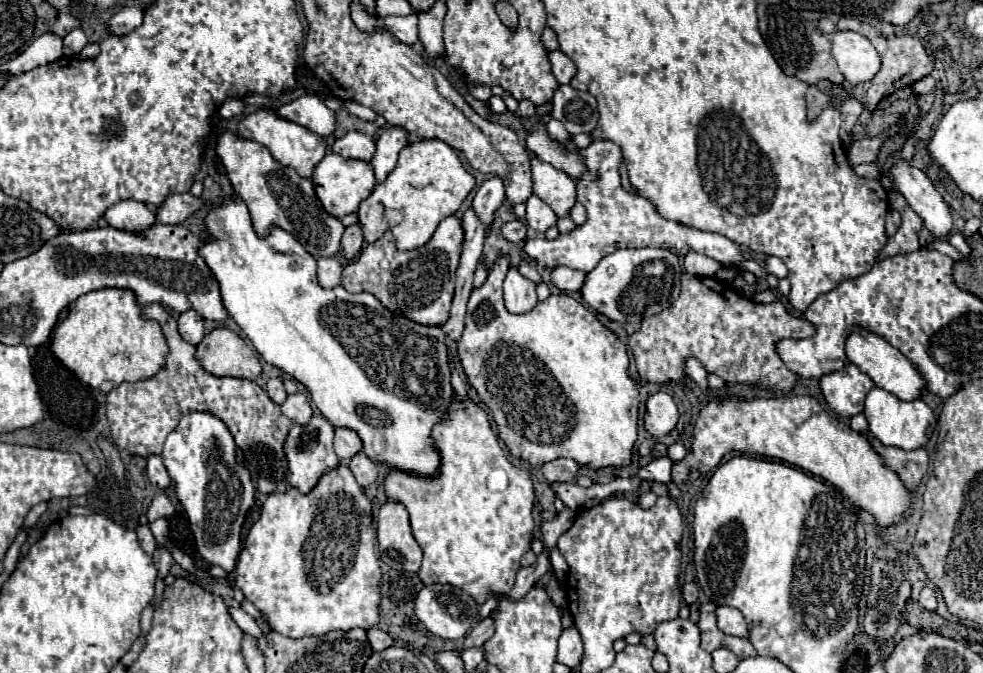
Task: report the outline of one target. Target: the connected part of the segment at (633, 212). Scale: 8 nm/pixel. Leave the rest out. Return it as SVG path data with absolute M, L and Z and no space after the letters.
M598 139L590 147L584 149L584 157L588 157L588 173L584 173L584 177L580 181L576 181L576 191L578 191L578 201L588 211L588 221L584 225L576 227L572 233L560 235L554 241L538 239L538 237L528 239L524 245L524 253L536 265L546 267L546 269L566 265L566 267L588 273L598 265L598 261L602 257L614 253L616 249L662 247L662 249L670 249L678 257L684 257L688 253L688 249L694 249L696 253L708 255L722 265L736 265L744 271L750 271L756 275L757 280L766 278L765 269L756 261L742 259L742 251L734 241L730 241L722 235L716 235L716 233L706 233L706 231L690 229L686 225L668 221L658 213L658 209L646 197L626 193L620 185L618 165L622 159L622 151L616 143Z

